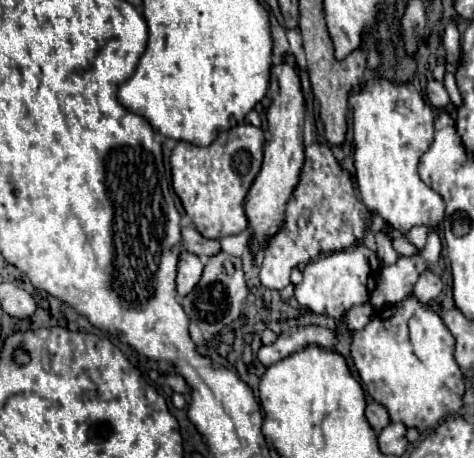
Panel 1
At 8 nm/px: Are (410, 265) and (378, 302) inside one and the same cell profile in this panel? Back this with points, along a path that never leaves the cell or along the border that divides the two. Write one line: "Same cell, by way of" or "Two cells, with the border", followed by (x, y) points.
Same cell, by way of (379, 297)

